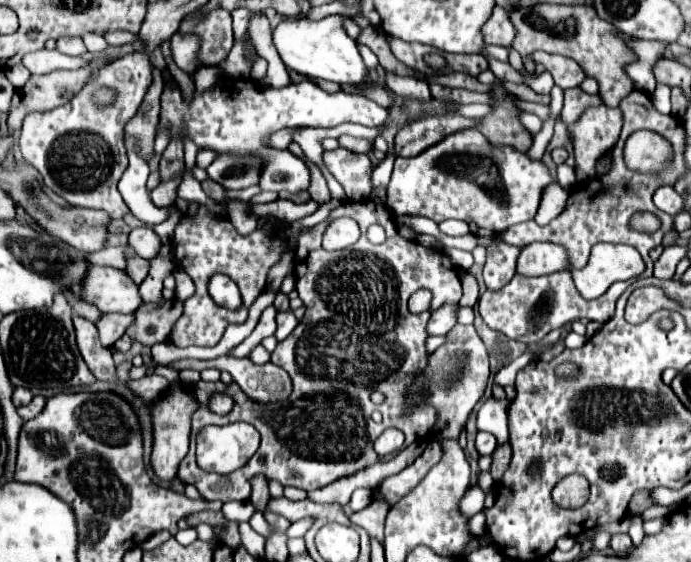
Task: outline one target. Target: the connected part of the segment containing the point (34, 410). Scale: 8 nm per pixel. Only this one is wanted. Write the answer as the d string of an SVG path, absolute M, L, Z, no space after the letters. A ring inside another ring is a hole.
M37 395L37 397L33 397L33 401L29 403L29 405L25 405L25 407L19 407L17 411L19 411L19 415L27 421L27 419L31 419L31 417L37 417L41 411L43 411L43 405L45 405L45 397L41 397L41 395Z

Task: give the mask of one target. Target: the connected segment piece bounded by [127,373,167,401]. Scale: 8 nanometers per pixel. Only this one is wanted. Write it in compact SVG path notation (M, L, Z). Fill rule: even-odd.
M153 373L153 375L147 375L147 377L143 377L143 379L131 380L127 385L129 385L129 389L133 389L135 393L143 395L143 399L153 401L155 397L159 397L159 395L165 391L167 381L165 381L163 377L159 377L159 375Z

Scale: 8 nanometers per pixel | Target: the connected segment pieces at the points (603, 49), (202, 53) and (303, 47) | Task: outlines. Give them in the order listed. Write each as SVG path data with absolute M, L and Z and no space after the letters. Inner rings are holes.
M533 5L533 7L523 7L519 11L511 13L511 23L517 29L517 37L513 41L513 49L521 55L525 69L531 69L531 53L535 51L547 51L547 53L559 53L559 55L567 55L573 61L577 61L581 65L581 69L585 71L585 75L595 77L599 81L599 95L603 99L603 103L607 107L617 107L619 101L623 97L627 97L627 93L633 91L633 81L623 73L623 67L631 61L635 61L637 57L631 53L631 49L625 45L625 39L631 39L627 35L619 35L617 29L603 21L593 7L587 5Z
M225 9L191 13L183 17L183 23L179 25L177 33L199 37L197 57L199 57L199 65L203 67L219 65L233 47L231 15Z
M331 15L321 21L283 19L273 31L273 43L283 63L299 75L333 81L337 85L367 85L369 71L357 49L357 43L343 31L343 15Z

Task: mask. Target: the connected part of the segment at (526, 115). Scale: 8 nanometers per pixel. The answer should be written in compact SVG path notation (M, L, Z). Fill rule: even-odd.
M521 111L519 121L521 121L521 125L523 125L525 129L529 129L531 133L537 133L537 131L542 127L541 119L539 119L537 115L529 113L529 111Z

